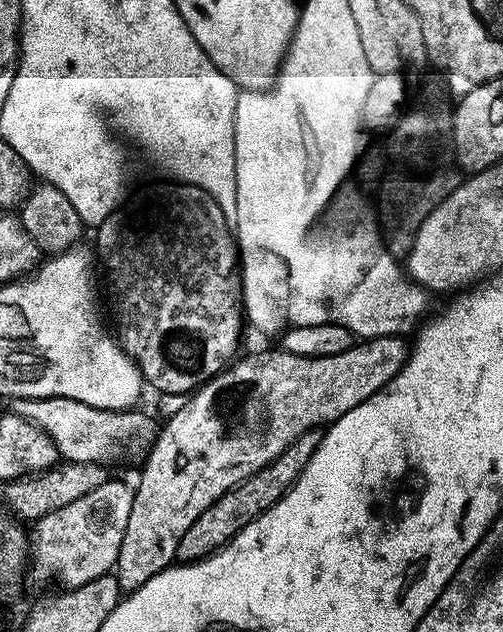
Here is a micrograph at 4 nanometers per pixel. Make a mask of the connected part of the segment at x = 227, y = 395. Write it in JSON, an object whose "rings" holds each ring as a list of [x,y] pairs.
{"rings":[[[403,335],[370,336],[353,343],[350,350],[326,358],[298,358],[298,354],[283,350],[260,352],[245,360],[237,359],[236,365],[225,367],[219,376],[191,393],[182,410],[163,421],[155,444],[143,457],[144,469],[140,472],[140,481],[134,484],[130,518],[126,522],[126,534],[122,534],[122,546],[114,569],[121,593],[137,592],[154,578],[154,574],[173,567],[178,542],[182,542],[182,534],[194,526],[198,514],[222,498],[222,494],[229,492],[235,484],[242,483],[278,458],[294,438],[333,424],[346,414],[346,410],[354,410],[354,406],[366,402],[366,398],[381,392],[408,360],[410,348],[406,340],[404,344],[404,339]]]}

